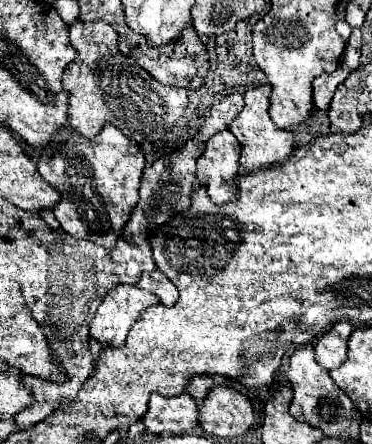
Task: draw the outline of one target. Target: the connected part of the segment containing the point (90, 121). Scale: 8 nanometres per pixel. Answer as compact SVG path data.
M73 21L69 25L69 37L71 45L77 51L77 59L65 69L63 73L63 89L69 93L69 109L67 109L67 121L73 129L77 129L85 137L95 137L103 123L113 123L117 129L121 129L123 135L129 139L135 139L137 143L143 141L155 141L161 139L169 127L175 125L175 121L183 115L187 107L187 91L179 87L167 87L157 83L143 67L139 67L131 57L123 55L117 47L117 33L107 25L105 21Z

